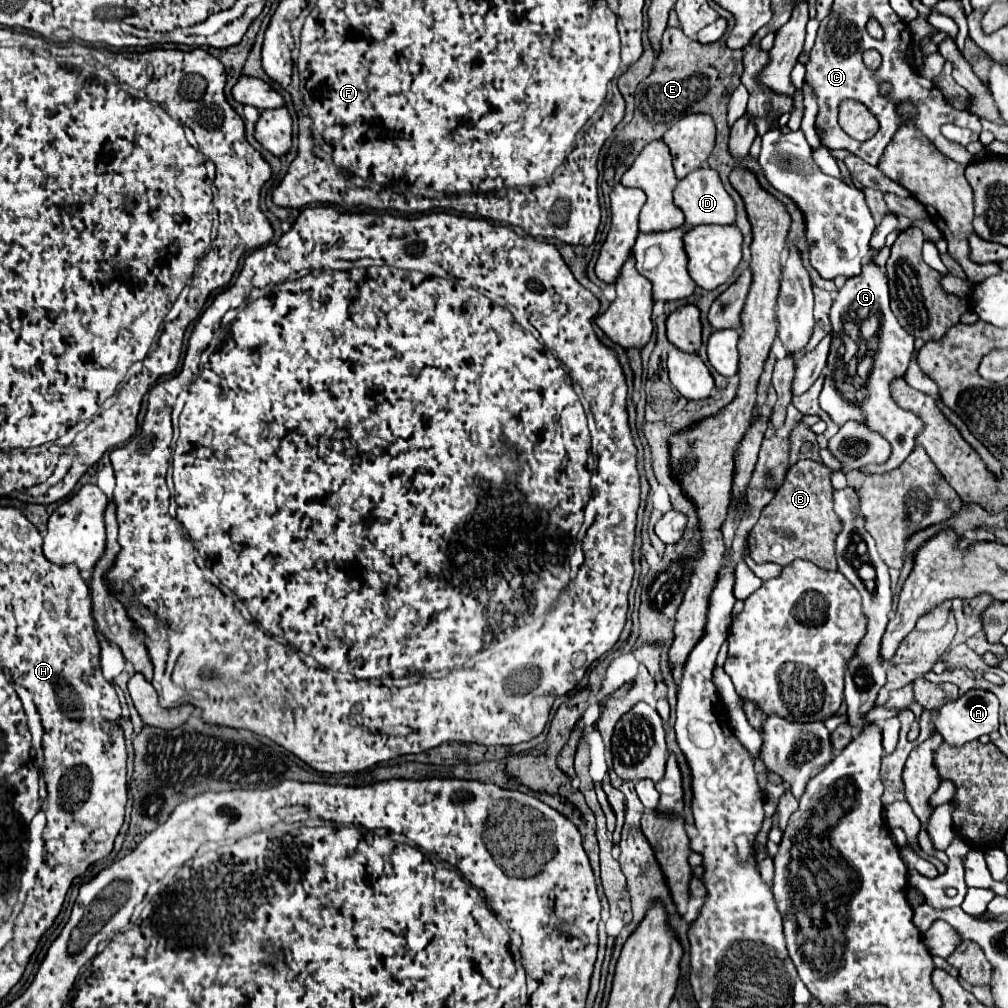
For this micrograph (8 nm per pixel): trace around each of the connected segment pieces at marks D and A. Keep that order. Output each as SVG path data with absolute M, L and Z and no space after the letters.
M701 166L699 170L687 174L687 178L681 178L673 190L673 196L675 196L675 204L683 210L685 222L689 226L735 224L735 202L729 196L729 192L723 188L719 174L715 174L715 170L711 170L709 166Z
M969 690L961 694L957 700L943 704L939 708L941 716L937 720L937 732L943 736L945 742L961 746L965 742L971 742L982 735L989 735L993 730L999 728L999 700L993 692L989 690Z

